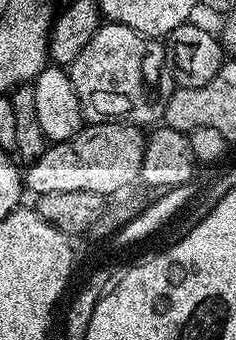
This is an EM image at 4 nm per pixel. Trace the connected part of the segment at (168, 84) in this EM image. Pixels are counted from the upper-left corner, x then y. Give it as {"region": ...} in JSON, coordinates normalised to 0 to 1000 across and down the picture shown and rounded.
{"region":[[[466,65],[424,68],[360,147],[292,191],[292,221],[352,350],[394,365],[653,368],[686,356],[699,312],[750,256],[708,188],[708,144],[661,109]]]}

